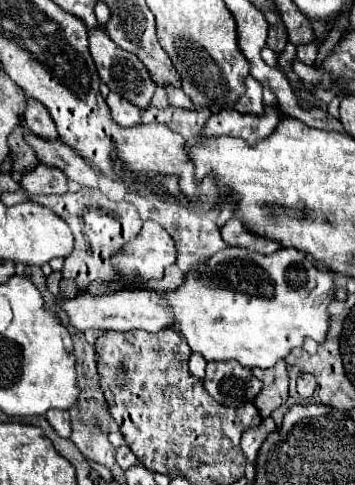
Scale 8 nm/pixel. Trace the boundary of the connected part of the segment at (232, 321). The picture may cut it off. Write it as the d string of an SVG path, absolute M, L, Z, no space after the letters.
M225 248L207 260L207 266L187 272L181 286L159 294L147 288L119 290L105 296L79 294L75 298L59 298L59 306L67 312L71 324L77 330L133 330L143 328L147 332L159 332L161 328L179 324L179 332L185 336L189 348L201 354L205 360L237 360L247 368L271 368L277 360L285 358L295 346L303 346L305 338L323 342L329 328L327 306L335 296L333 274L319 270L305 252L295 248L281 248L271 256L249 252L245 248Z

